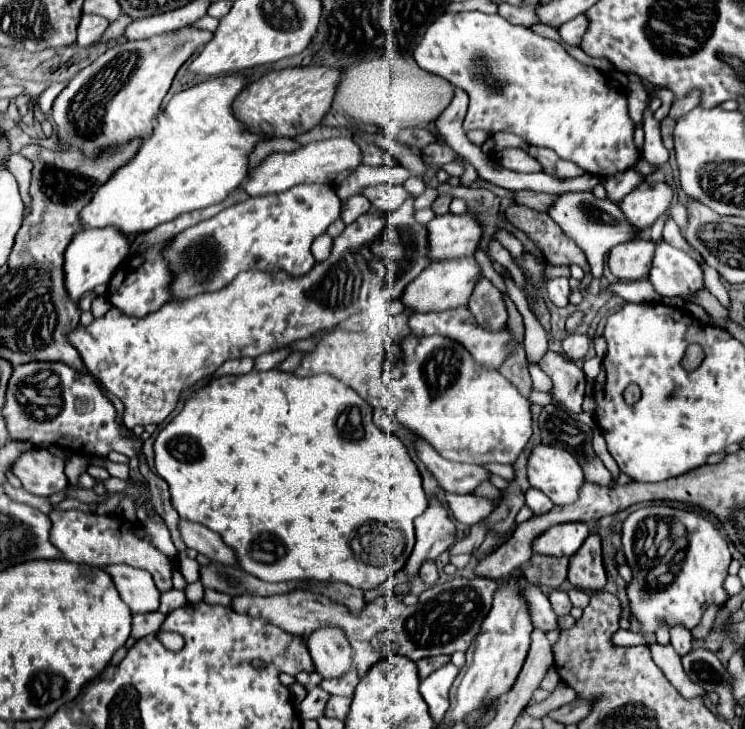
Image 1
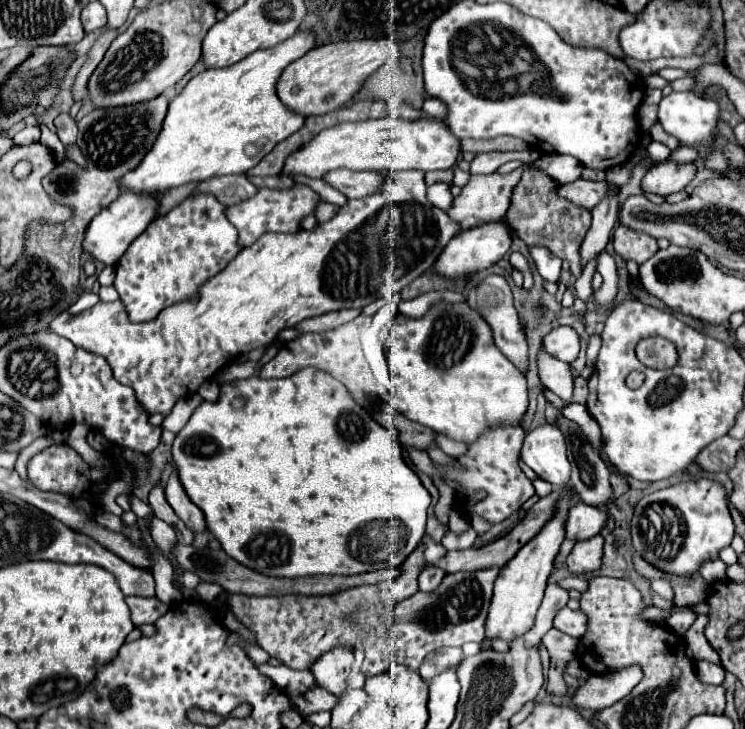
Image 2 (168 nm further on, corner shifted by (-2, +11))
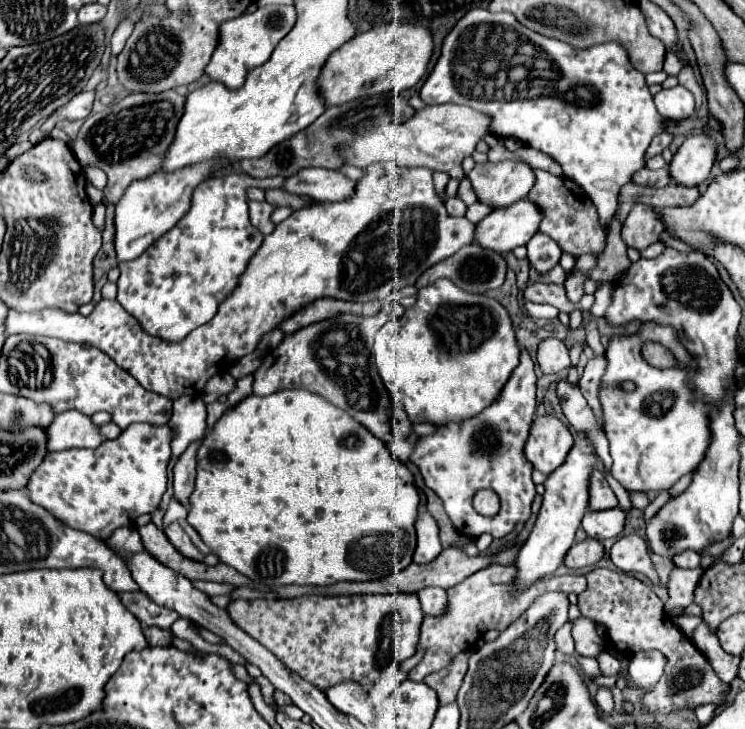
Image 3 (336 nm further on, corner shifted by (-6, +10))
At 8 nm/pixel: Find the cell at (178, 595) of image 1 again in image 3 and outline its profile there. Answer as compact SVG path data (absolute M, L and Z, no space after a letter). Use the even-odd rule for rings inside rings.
M194 581L192 583L196 589L200 589L202 593L206 593L206 595L228 595L234 587L230 587L230 585L222 585L222 583L212 583L212 581Z

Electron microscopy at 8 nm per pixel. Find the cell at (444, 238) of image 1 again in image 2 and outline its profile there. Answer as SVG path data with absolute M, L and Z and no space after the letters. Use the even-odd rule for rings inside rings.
M525 164L510 172L510 174L500 174L500 172L492 172L492 174L480 174L480 176L470 176L468 184L462 188L460 196L454 198L454 206L448 210L448 216L454 218L456 222L460 222L462 230L480 226L480 224L488 224L488 222L496 222L502 220L506 216L506 210L510 206L510 192L512 188L518 184L520 174L531 168L531 164Z

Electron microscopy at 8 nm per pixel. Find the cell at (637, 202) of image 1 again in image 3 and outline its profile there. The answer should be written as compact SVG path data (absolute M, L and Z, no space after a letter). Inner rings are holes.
M688 135L672 157L672 163L668 163L672 183L682 187L696 187L704 183L710 175L714 159L716 145L708 135Z

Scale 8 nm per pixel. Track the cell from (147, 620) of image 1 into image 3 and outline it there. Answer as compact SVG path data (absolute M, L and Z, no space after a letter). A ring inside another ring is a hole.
M134 591L134 593L120 593L120 601L124 603L124 607L146 627L160 627L160 629L170 629L172 623L176 619L180 619L178 613L174 613L172 609L166 609L162 605L156 605L154 601L150 601L150 597L142 591Z

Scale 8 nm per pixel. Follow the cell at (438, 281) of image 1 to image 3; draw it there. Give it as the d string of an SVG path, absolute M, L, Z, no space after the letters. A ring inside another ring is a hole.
M526 199L506 209L494 209L476 225L474 243L500 255L510 253L536 235L540 217L538 209L534 209Z

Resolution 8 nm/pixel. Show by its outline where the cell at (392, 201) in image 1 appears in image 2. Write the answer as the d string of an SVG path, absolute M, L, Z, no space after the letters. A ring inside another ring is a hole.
M334 170L322 176L326 184L342 192L346 198L364 198L382 186L380 172L354 172L354 170Z

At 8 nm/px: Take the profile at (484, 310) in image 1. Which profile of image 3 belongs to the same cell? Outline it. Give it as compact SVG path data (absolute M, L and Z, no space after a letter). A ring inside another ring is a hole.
M522 347L520 351L520 365L514 369L510 381L504 385L502 395L490 409L484 409L478 413L478 417L472 417L470 421L462 421L462 425L442 425L434 435L422 437L412 455L410 461L420 469L426 485L434 489L452 519L454 527L458 533L476 539L482 533L490 533L492 537L504 537L508 535L516 523L524 523L530 517L530 503L536 497L534 483L532 483L532 465L524 457L524 443L530 433L530 425L534 419L534 409L536 409L536 373L534 373L534 361L530 353ZM478 489L492 489L500 495L500 511L494 517L484 517L474 511L472 507L472 497L476 495Z

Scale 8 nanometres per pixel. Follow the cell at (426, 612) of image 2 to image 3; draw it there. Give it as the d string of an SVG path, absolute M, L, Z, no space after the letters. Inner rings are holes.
M490 565L470 577L466 577L462 583L450 587L448 593L448 605L442 615L424 615L424 621L420 625L420 641L418 649L424 651L422 661L408 673L410 679L422 681L426 675L442 669L452 661L452 657L460 651L470 651L476 645L476 635L482 637L490 629L508 629L512 621L516 621L530 603L546 593L546 591L562 591L562 593L582 593L586 589L586 577L584 575L562 575L562 577L544 577L542 581L534 583L530 589L526 589L522 595L512 595L512 581L516 577L514 565Z

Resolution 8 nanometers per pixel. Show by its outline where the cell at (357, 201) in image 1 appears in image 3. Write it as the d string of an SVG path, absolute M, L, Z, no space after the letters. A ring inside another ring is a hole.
M244 173L202 181L192 193L188 213L140 257L120 263L120 305L146 333L166 341L180 341L192 329L208 323L264 239L246 215L246 187L270 189L284 181L284 177L254 179Z

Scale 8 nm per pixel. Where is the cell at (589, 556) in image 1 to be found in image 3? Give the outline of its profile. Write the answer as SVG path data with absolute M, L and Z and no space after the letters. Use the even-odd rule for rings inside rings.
M586 539L582 543L574 543L568 551L564 565L570 569L582 569L598 563L604 557L604 545L598 539Z

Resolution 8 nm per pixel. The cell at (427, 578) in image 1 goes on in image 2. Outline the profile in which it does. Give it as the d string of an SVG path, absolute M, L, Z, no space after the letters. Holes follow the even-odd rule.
M424 568L422 574L418 576L418 586L420 592L434 592L434 588L438 588L440 580L444 578L444 572L440 568Z

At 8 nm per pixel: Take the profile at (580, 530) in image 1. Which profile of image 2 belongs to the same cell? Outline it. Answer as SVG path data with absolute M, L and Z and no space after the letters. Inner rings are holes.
M574 504L570 508L570 516L566 520L566 538L572 540L588 540L600 534L608 524L608 514L600 508L590 508L588 504Z

